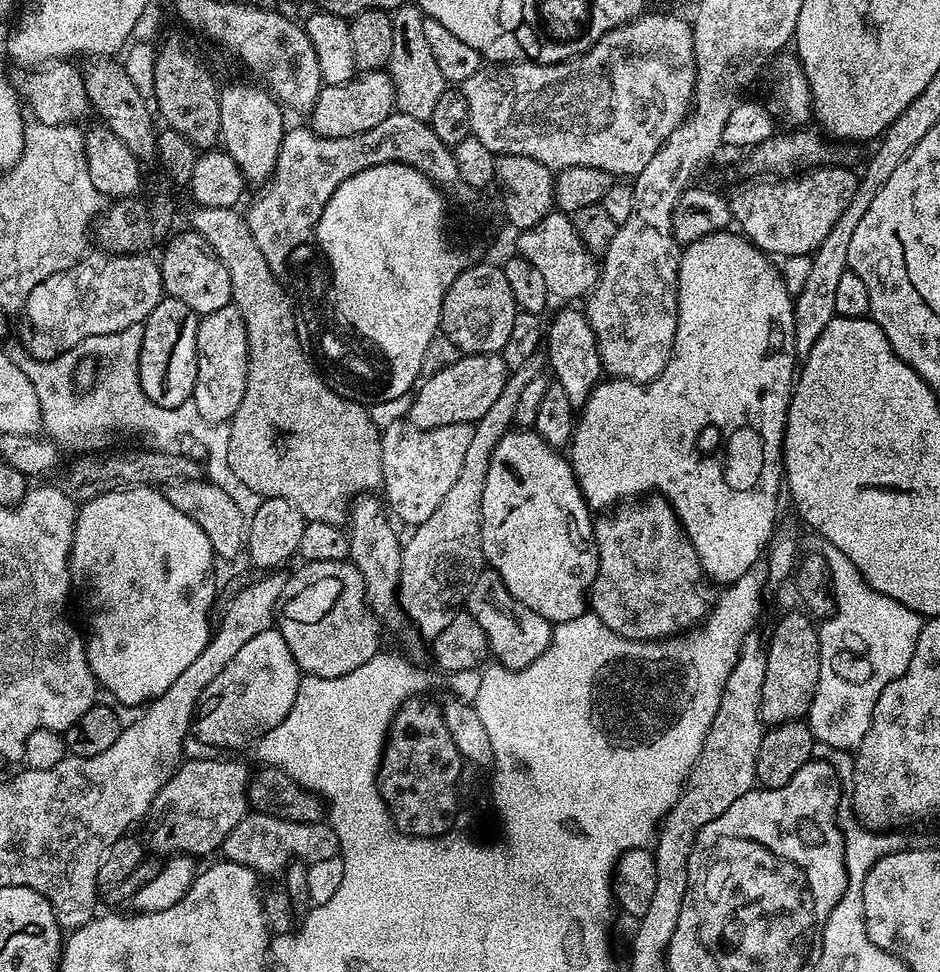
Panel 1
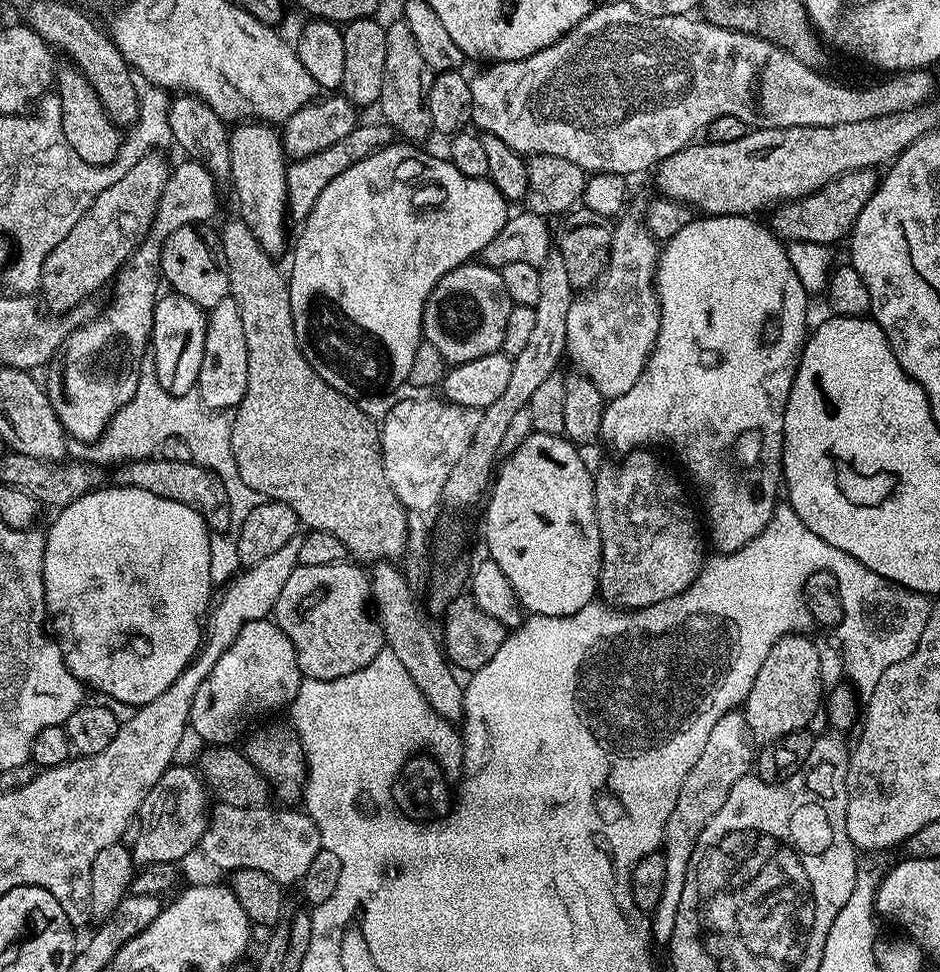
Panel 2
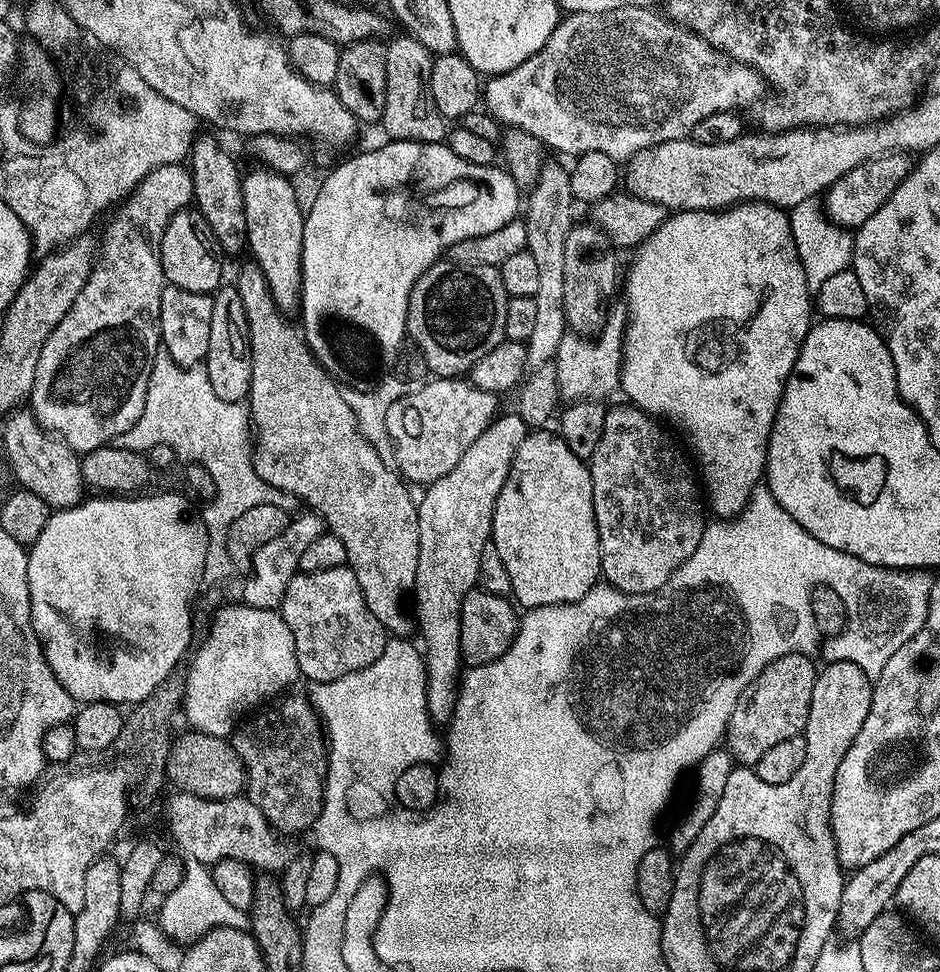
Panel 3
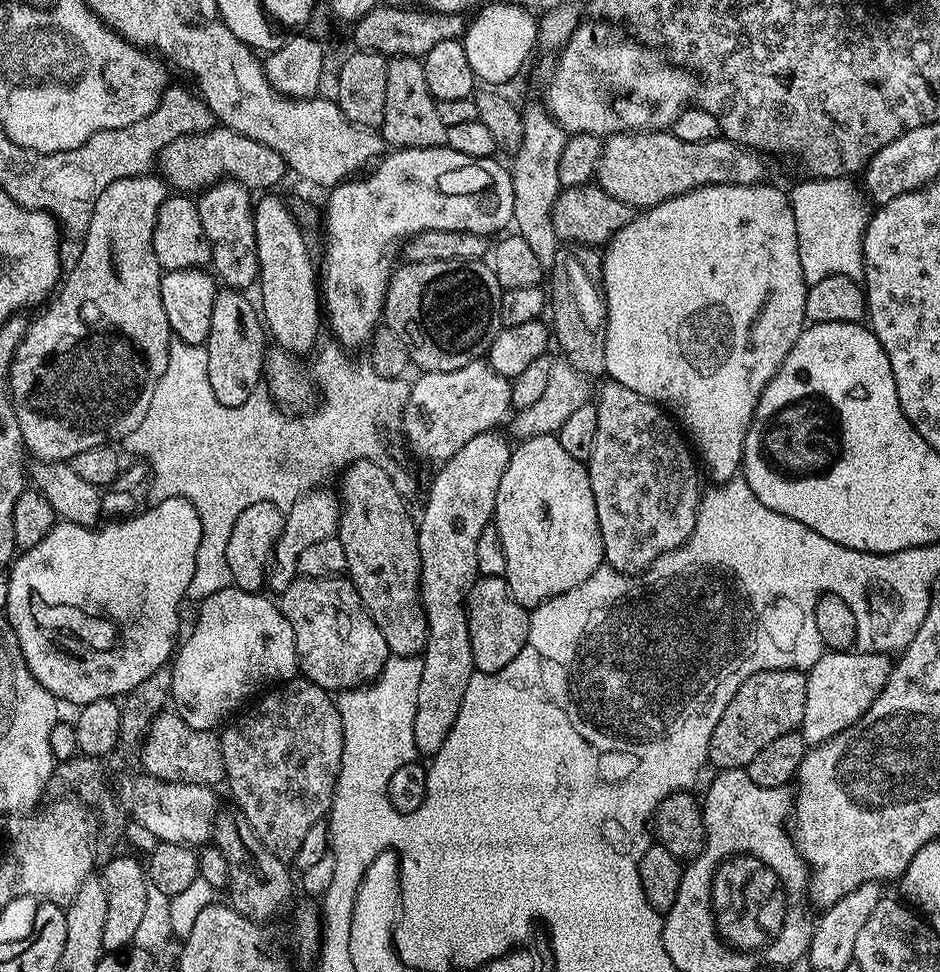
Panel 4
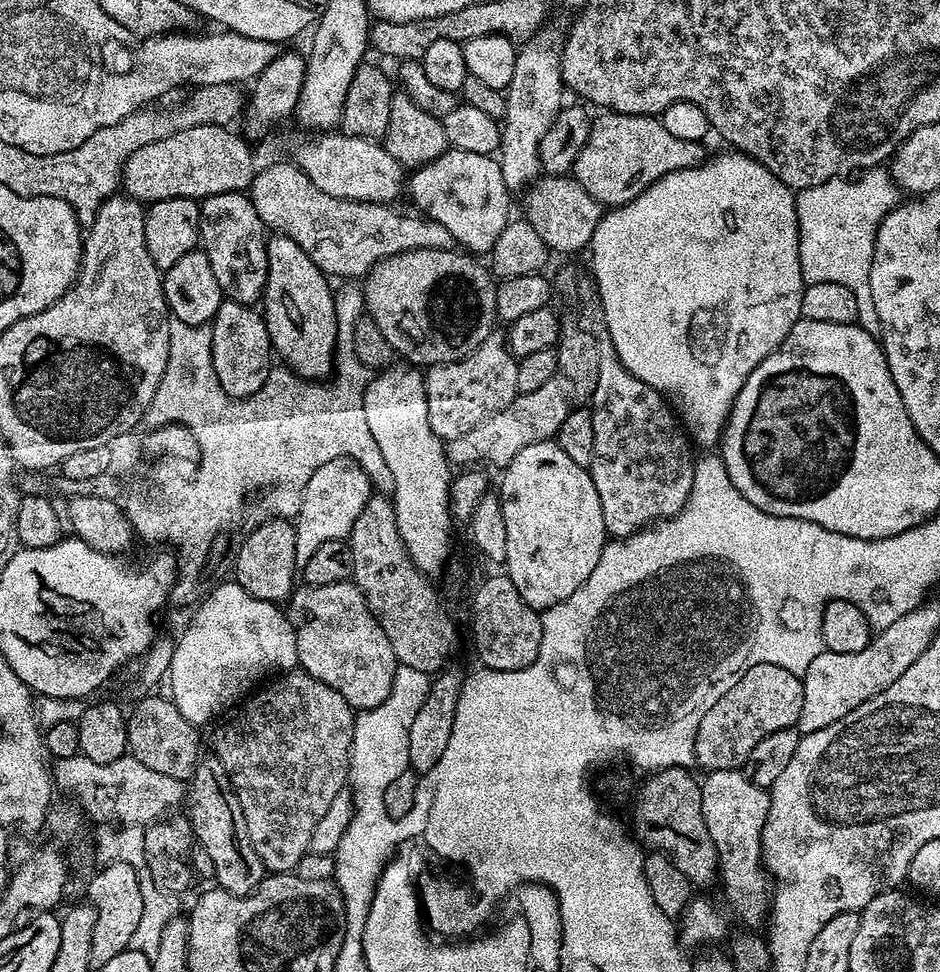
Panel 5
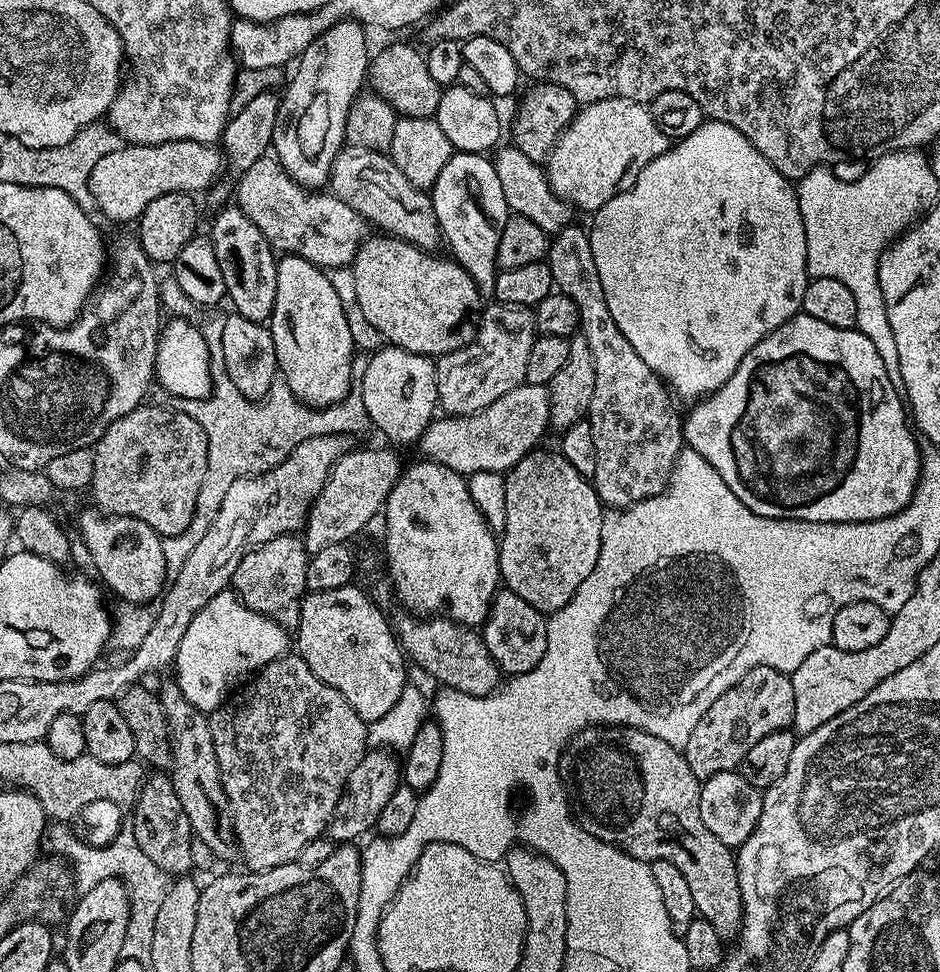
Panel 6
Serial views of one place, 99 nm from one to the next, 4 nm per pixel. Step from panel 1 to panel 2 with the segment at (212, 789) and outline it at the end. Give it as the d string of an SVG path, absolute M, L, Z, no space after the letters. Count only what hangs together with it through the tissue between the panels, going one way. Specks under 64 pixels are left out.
M195 767L167 768L162 778L154 782L150 794L146 794L140 807L140 833L137 834L136 841L131 841L130 844L133 861L140 866L154 862L170 864L180 862L187 852L195 853L208 825L208 800L210 801L210 793Z

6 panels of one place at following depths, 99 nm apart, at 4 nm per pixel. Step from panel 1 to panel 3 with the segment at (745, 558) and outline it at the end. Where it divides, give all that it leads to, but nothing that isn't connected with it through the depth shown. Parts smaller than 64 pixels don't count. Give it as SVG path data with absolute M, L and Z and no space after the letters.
M759 202L733 204L731 208L714 212L676 212L664 219L662 226L658 226L654 234L650 234L638 245L634 255L636 257L628 268L628 281L624 284L624 292L628 295L628 323L624 329L624 365L620 367L620 388L637 408L667 422L673 429L676 427L688 439L694 460L696 455L698 476L711 511L713 508L717 512L715 515L720 518L738 516L747 507L752 493L765 479L768 435L784 387L794 370L794 362L802 350L802 342L814 323L814 300L810 295L806 274L802 270L802 262L798 258L798 250L794 246L788 212L783 208L775 208L772 204Z

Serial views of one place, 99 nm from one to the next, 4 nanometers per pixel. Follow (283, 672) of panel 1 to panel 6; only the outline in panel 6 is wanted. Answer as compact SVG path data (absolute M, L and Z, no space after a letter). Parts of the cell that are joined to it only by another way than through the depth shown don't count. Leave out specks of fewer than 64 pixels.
M231 590L219 592L190 622L182 646L178 646L174 682L199 712L210 714L224 705L253 674L285 655L290 648L289 633L270 618L250 610Z

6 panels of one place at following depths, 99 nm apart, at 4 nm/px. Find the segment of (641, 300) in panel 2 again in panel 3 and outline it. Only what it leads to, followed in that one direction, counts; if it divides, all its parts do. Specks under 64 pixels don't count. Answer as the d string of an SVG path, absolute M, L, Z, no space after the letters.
M609 307L604 317L604 324L591 338L571 330L564 333L562 342L558 342L554 361L558 370L558 390L561 401L604 402L612 391L620 388L620 367L624 365L624 329L627 323L628 313L623 307Z

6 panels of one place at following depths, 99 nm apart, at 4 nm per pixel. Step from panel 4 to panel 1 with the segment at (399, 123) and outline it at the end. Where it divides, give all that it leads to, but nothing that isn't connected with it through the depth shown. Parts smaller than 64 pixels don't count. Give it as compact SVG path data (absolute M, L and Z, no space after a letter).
M406 2L391 13L391 18L393 49L390 50L386 71L395 86L395 109L419 121L431 121L435 103L447 91L448 83L442 78L442 70L436 65L434 54L427 45L422 25L425 16L415 3Z

